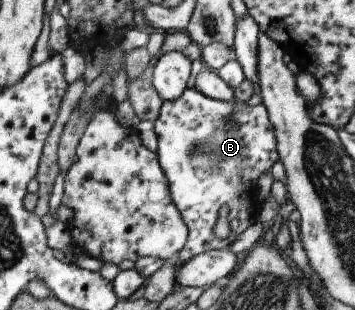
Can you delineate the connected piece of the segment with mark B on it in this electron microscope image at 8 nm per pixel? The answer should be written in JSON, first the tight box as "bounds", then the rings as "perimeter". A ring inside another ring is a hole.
{"bounds":[155,86,280,272],"perimeter":[[[195,86],[186,88],[179,98],[165,101],[160,110],[159,118],[155,122],[155,133],[158,141],[156,153],[169,179],[173,200],[190,230],[188,243],[184,250],[180,252],[180,259],[176,266],[177,272],[182,264],[189,262],[197,255],[212,250],[229,249],[229,246],[237,240],[237,236],[249,224],[259,220],[264,200],[259,198],[257,180],[261,178],[263,172],[269,172],[273,168],[273,164],[280,160],[280,152],[268,108],[262,101],[220,101],[207,96]],[[181,144],[189,146],[189,152],[179,152]],[[222,204],[228,206],[230,210],[227,216],[230,233],[224,239],[217,238],[215,232],[213,232],[217,222],[219,222]]]}

